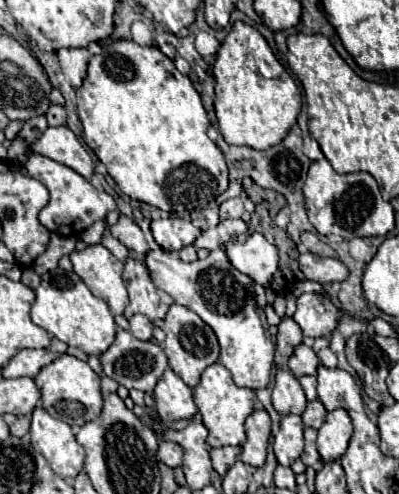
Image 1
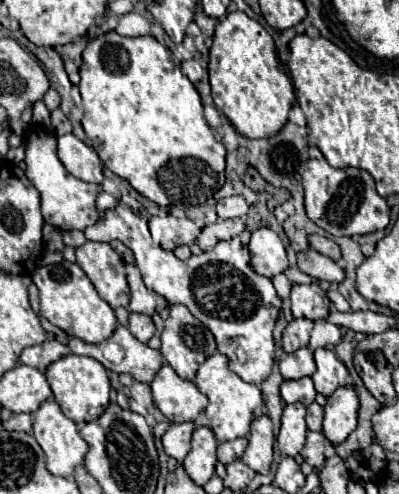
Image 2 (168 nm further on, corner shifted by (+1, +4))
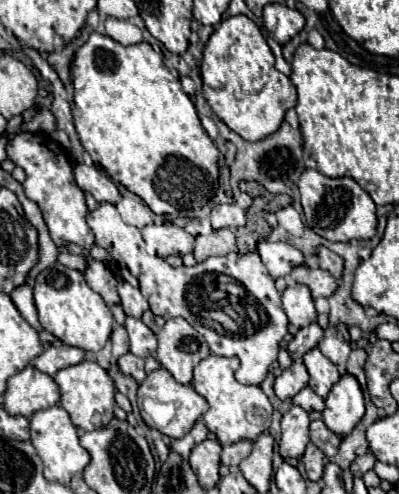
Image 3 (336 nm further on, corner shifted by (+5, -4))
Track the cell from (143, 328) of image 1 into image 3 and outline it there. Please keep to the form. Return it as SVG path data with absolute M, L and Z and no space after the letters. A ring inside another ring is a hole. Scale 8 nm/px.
M126 318L124 322L126 330L128 330L128 338L130 338L130 352L142 358L154 356L156 354L156 336L154 332L138 318Z

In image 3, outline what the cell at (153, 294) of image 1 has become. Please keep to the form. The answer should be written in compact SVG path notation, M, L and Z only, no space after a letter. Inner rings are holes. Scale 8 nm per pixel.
M120 282L120 284L118 284L118 294L120 294L122 308L124 308L126 316L142 318L142 314L148 310L148 302L146 302L144 296L140 294L140 290L134 288L134 286L130 286L128 282Z

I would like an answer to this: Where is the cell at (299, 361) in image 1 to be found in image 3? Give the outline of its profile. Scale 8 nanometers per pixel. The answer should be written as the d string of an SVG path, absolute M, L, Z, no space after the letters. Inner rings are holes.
M296 360L296 362L292 362L290 368L286 368L276 378L274 392L280 400L286 400L286 398L292 398L294 394L298 394L306 384L308 384L308 370L304 368L302 360Z

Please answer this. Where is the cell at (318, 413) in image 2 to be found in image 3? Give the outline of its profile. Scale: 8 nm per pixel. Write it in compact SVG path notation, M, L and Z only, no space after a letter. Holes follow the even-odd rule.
M312 420L310 422L310 440L312 444L316 444L328 458L332 458L338 452L338 444L340 444L340 436L332 434L326 424L322 420Z

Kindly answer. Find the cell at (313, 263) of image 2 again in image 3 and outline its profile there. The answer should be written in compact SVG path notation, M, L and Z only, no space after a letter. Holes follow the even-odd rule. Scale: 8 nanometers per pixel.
M296 266L290 274L296 282L300 284L306 284L312 292L312 298L318 298L318 296L330 296L334 294L334 290L338 288L338 282L332 278L330 272L324 272L322 268L308 268L308 266Z

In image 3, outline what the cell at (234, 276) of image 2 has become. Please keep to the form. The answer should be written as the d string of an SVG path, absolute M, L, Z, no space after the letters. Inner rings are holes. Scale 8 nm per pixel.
M100 204L94 212L88 214L86 220L96 236L96 246L108 250L114 260L126 264L128 270L138 278L140 292L148 300L150 310L156 316L162 316L164 320L182 316L196 332L200 332L206 338L212 354L228 356L228 358L236 356L240 360L240 368L236 372L236 380L240 384L254 384L254 386L262 384L262 380L266 378L266 374L270 370L270 364L278 356L280 340L288 332L288 328L286 328L288 318L282 310L280 292L274 288L274 280L270 278L266 266L262 264L262 260L256 252L250 252L250 254L230 252L228 256L210 256L208 260L204 260L192 268L186 268L186 266L172 268L164 258L150 256L144 250L144 240L142 240L140 230L134 226L128 226L120 218L120 214L116 212L116 208L112 204Z

